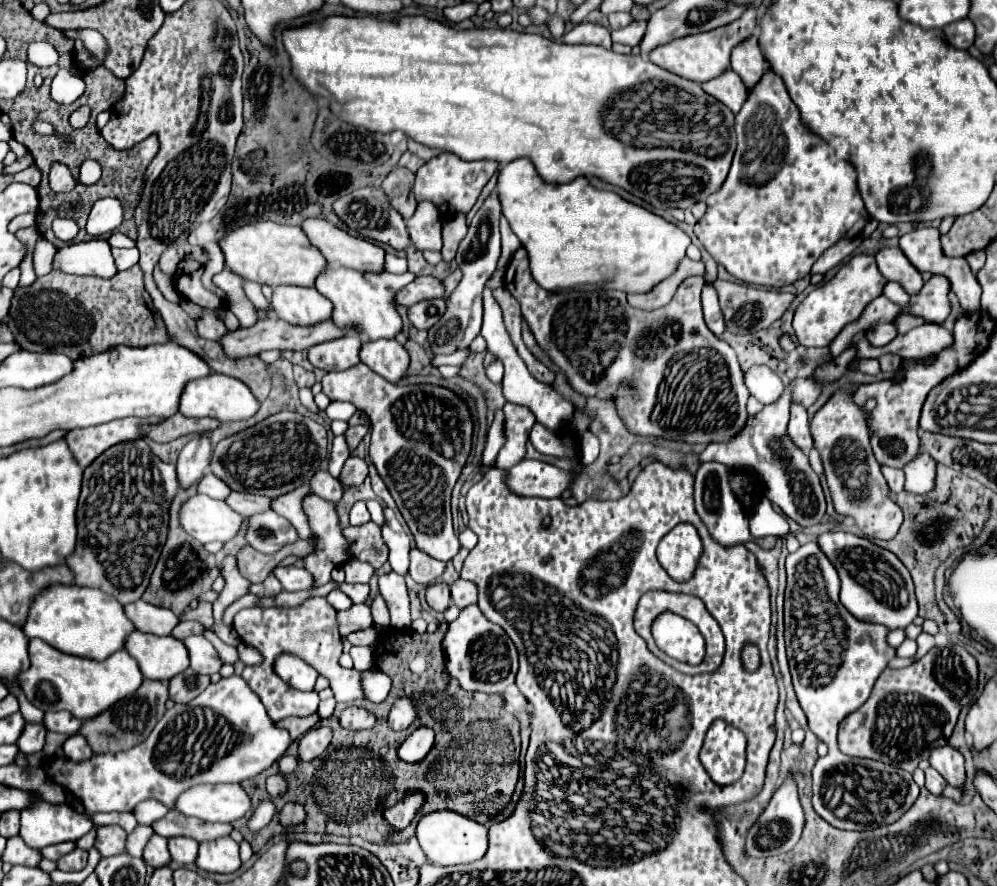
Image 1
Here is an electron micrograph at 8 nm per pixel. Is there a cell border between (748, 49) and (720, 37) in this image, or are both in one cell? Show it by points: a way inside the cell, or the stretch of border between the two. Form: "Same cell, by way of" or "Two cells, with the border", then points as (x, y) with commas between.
Two cells, with the border (730, 67), (730, 57), (732, 49), (735, 48), (737, 44), (743, 42), (743, 40), (746, 40), (749, 36), (752, 36), (752, 33), (757, 32)

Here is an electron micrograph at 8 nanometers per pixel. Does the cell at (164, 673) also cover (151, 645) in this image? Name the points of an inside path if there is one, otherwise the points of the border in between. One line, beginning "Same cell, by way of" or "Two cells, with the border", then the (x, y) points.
Same cell, by way of (157, 659)

